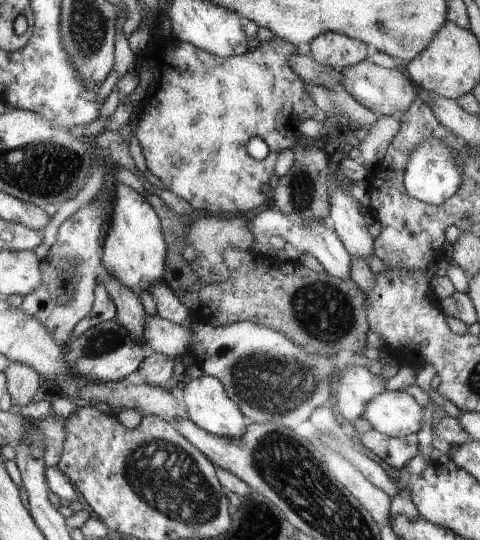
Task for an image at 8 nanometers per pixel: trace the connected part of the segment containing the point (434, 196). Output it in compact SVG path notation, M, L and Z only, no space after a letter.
M435 136L425 138L409 156L404 184L407 192L420 201L432 205L443 204L445 200L455 196L463 184L463 172L459 170L459 164L455 160L455 150Z

